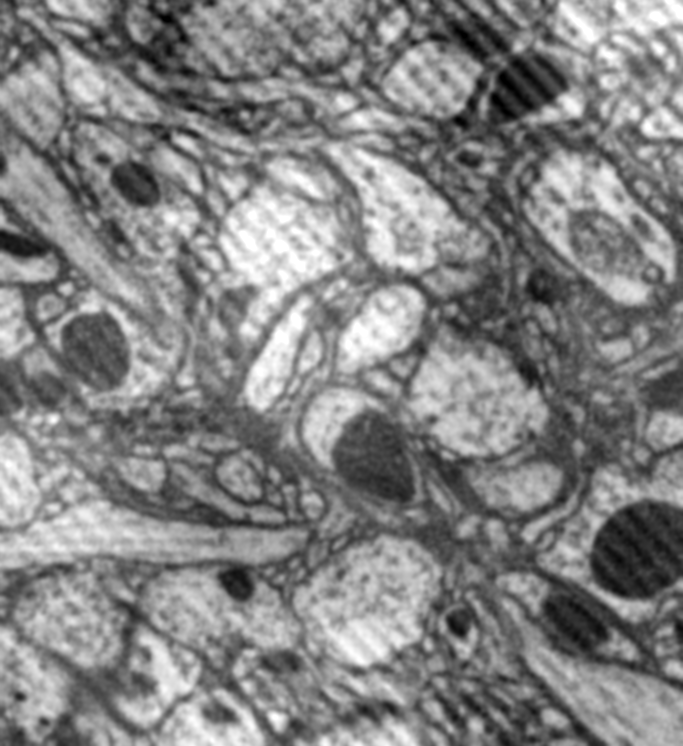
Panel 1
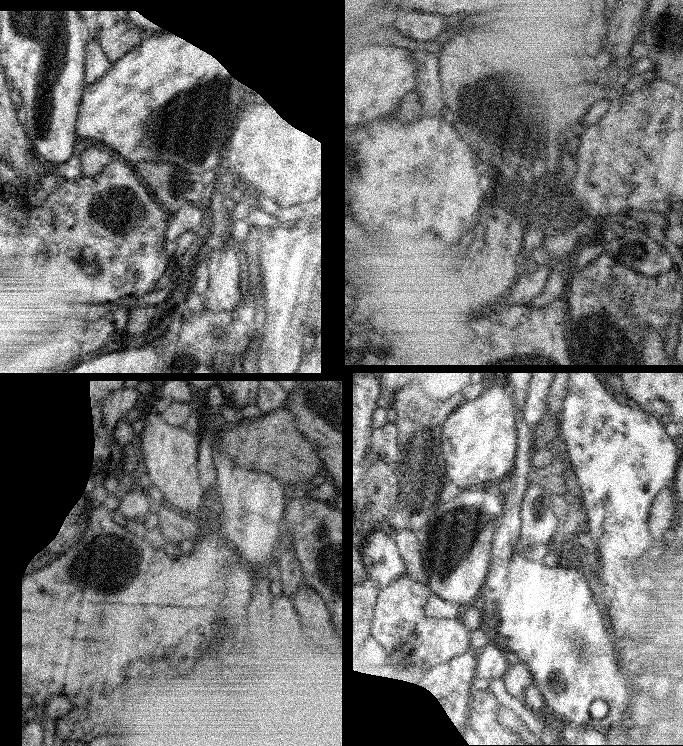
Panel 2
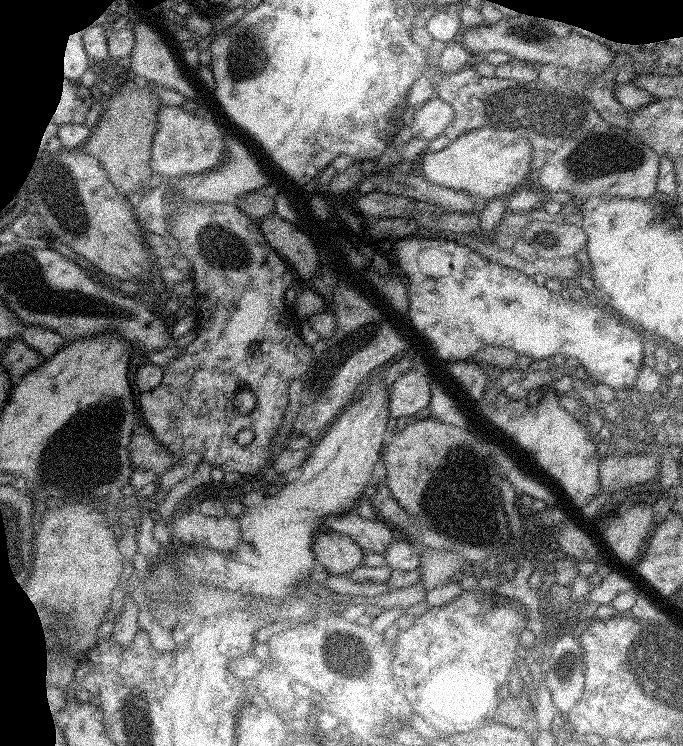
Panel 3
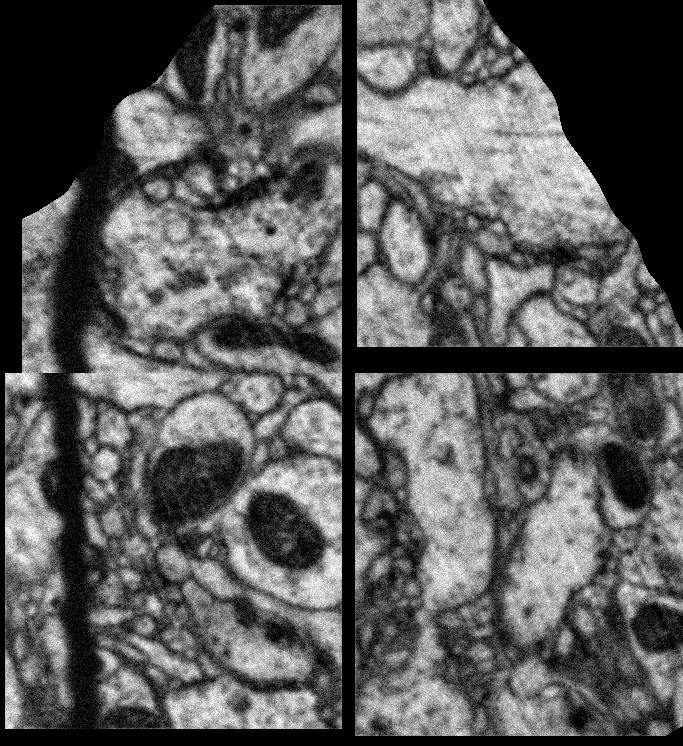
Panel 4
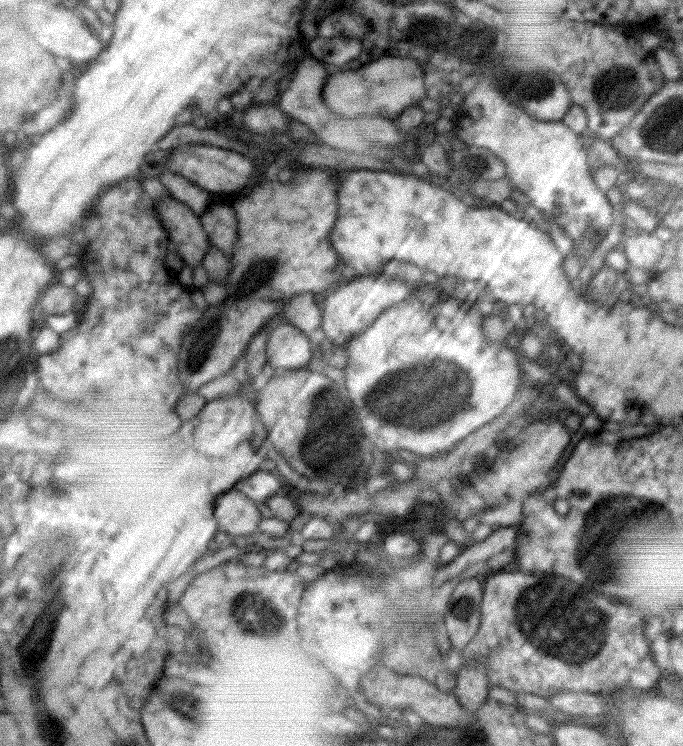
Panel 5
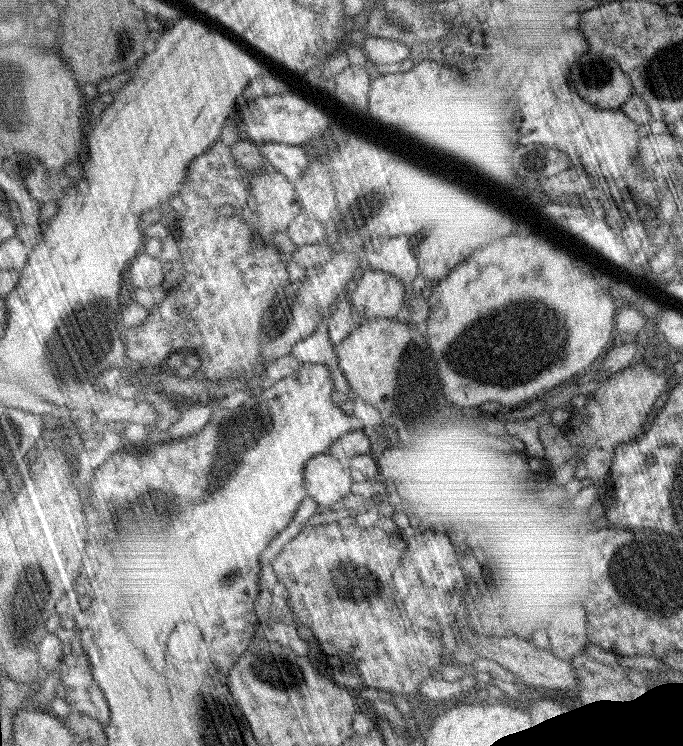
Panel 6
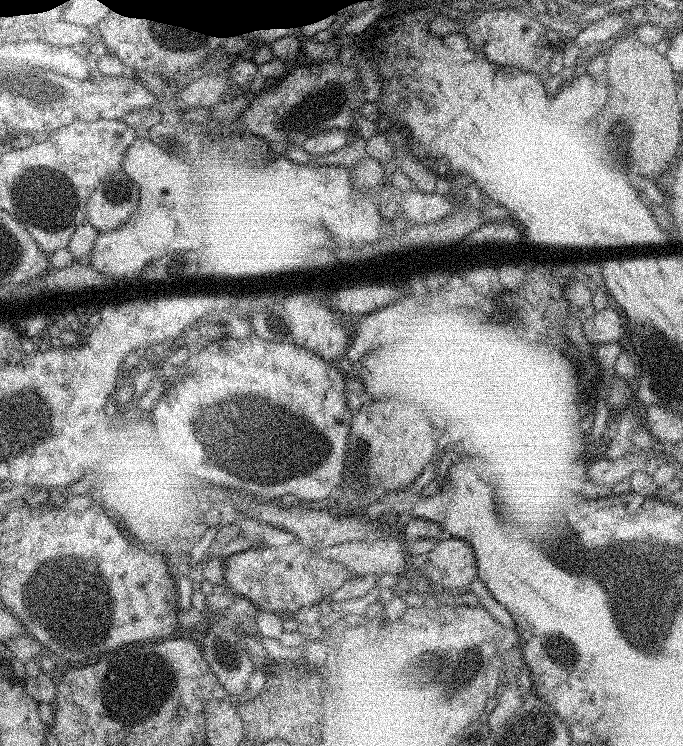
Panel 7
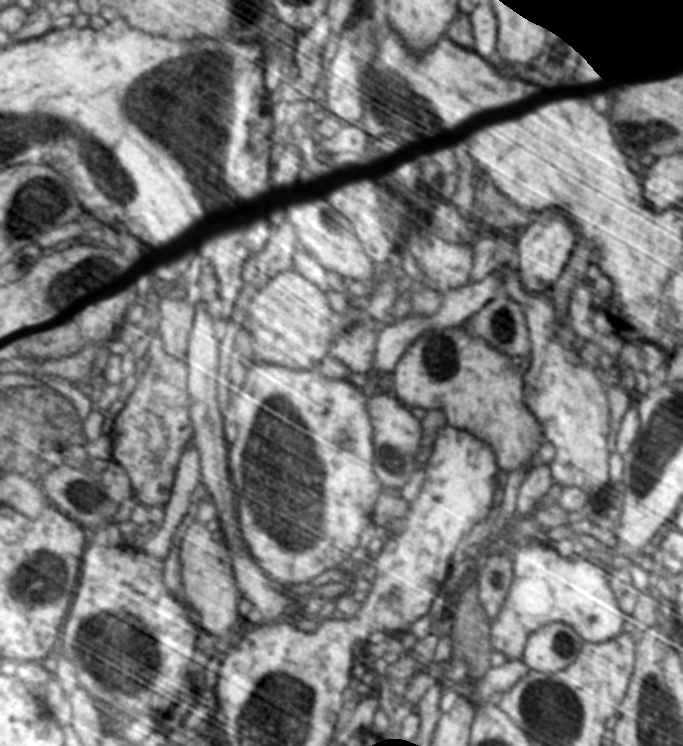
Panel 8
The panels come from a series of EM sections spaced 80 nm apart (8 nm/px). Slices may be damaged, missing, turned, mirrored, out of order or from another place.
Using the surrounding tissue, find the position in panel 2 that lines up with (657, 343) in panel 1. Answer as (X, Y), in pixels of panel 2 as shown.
(663, 734)

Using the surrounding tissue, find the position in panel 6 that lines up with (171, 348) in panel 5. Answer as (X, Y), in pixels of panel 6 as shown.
(256, 309)

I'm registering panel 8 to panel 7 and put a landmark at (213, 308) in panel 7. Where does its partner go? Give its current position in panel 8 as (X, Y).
(399, 522)

